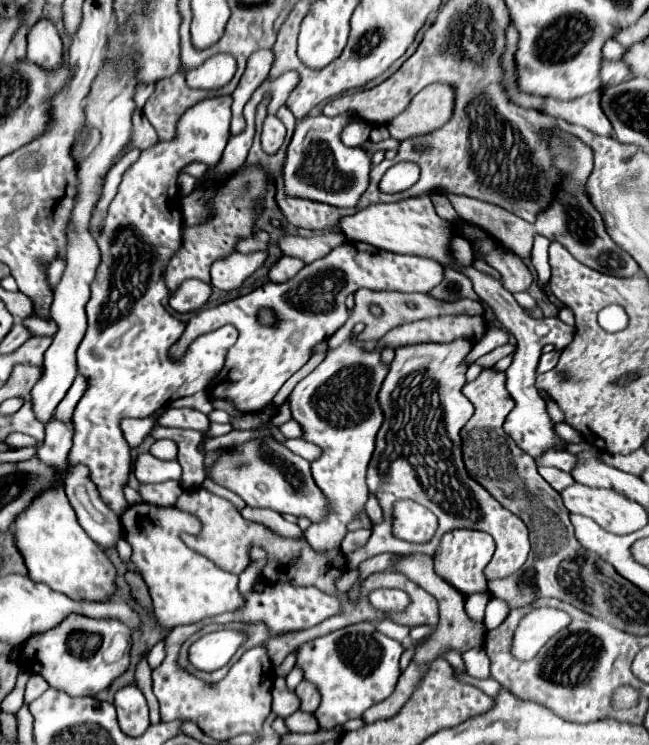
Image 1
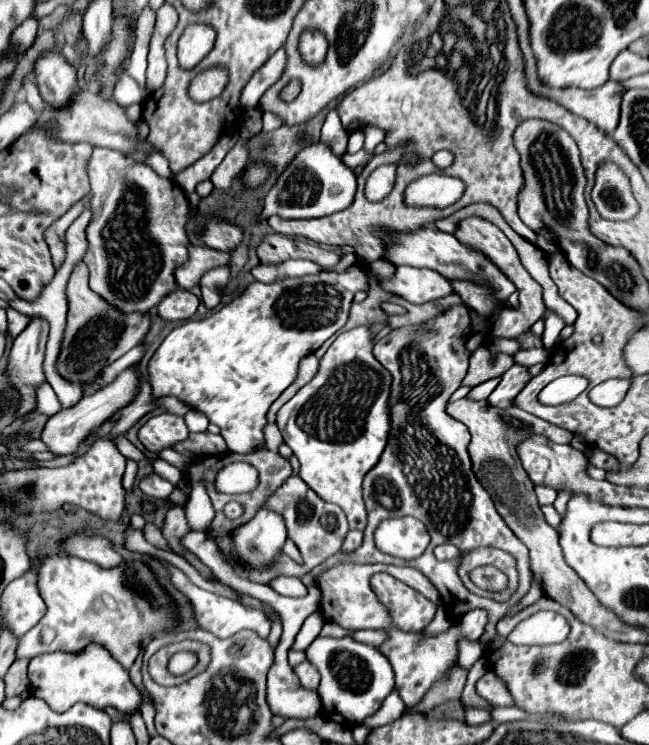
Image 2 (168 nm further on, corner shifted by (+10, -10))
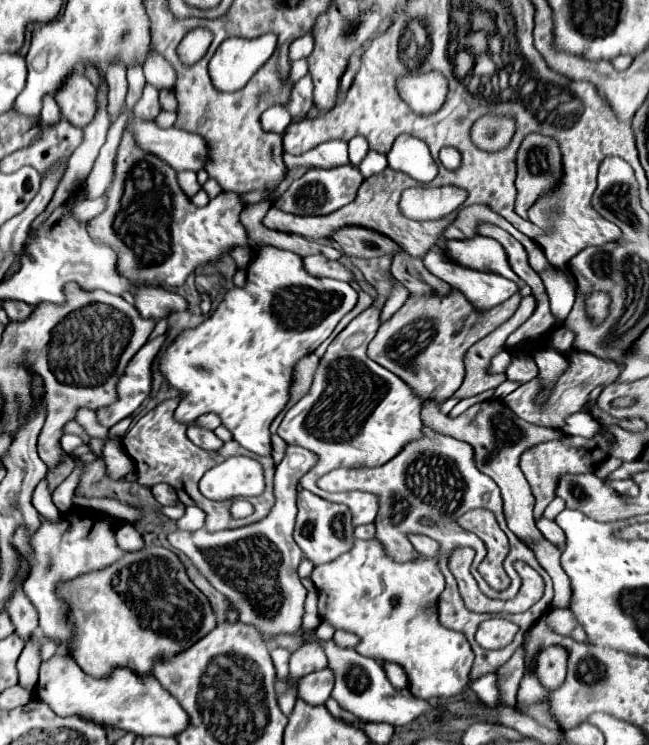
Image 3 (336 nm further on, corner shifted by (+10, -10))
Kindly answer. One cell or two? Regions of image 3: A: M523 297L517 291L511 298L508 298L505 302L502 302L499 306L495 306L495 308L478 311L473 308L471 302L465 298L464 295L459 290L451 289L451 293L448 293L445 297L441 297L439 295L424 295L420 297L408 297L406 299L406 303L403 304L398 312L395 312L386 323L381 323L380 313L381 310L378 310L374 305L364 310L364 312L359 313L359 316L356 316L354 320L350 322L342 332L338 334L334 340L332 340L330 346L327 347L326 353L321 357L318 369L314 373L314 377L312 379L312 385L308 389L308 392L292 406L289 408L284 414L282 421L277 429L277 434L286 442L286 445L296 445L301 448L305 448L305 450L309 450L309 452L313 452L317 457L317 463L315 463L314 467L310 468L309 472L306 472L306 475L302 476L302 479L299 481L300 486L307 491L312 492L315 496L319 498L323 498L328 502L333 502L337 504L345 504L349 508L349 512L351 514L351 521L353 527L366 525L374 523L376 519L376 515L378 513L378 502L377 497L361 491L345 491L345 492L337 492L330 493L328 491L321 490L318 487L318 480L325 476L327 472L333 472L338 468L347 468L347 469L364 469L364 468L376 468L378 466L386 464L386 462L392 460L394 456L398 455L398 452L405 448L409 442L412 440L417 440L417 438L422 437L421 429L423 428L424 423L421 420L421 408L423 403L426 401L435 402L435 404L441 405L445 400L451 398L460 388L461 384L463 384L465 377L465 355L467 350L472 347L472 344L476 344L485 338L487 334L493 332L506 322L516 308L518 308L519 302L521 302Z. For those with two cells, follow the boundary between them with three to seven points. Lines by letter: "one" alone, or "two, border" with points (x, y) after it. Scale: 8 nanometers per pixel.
A: two, border (381, 323), (369, 341), (366, 354), (373, 361), (395, 373), (423, 402)

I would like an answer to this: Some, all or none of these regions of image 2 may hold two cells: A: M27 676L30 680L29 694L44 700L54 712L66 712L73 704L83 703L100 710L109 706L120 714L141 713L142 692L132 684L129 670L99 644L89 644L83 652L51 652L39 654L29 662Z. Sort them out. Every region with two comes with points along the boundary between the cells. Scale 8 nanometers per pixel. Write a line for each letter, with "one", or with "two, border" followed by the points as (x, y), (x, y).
A: one

